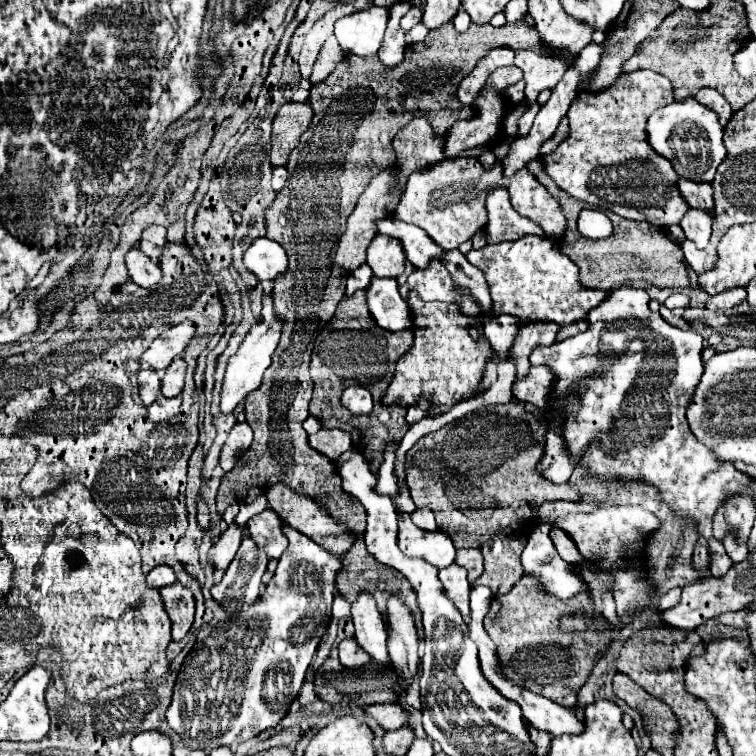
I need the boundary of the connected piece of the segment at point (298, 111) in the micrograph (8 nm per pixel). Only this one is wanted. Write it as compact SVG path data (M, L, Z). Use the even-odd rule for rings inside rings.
M289 102L283 104L275 116L273 122L273 148L271 148L271 164L273 166L285 166L289 160L289 152L295 150L299 144L301 134L311 124L313 110L309 104Z

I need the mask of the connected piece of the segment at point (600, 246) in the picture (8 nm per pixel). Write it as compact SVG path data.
M541 158L529 162L527 168L549 190L549 194L559 200L559 204L563 208L563 214L567 218L567 234L563 236L563 240L559 244L561 244L561 250L579 266L579 270L581 270L581 284L585 288L613 290L615 286L619 286L617 278L621 278L621 284L625 284L625 280L623 280L625 272L617 274L611 266L631 266L631 270L637 274L635 278L647 280L647 282L651 282L657 288L687 288L689 286L689 278L687 278L687 270L685 270L685 264L683 264L685 258L683 258L681 246L671 242L663 228L651 226L649 222L631 222L627 218L619 218L617 214L607 214L611 218L611 222L613 222L613 234L609 238L603 238L603 240L583 238L579 234L579 230L577 230L577 214L583 208L589 208L589 206L585 202L581 202L581 200L575 200L573 196L569 196L561 188L557 188L557 184L543 172L543 160Z

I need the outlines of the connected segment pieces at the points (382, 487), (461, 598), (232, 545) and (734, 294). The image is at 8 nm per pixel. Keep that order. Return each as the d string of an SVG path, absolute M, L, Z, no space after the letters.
M389 444L385 450L385 462L379 468L379 482L377 482L377 492L379 494L389 494L391 498L397 494L397 478L393 474L393 462L395 462L395 450L397 444Z
M451 564L449 568L439 570L439 580L443 582L447 596L455 602L455 606L459 608L463 618L469 618L469 614L471 614L471 610L469 610L471 586L467 582L467 570L457 564Z
M229 524L229 528L225 532L221 532L219 540L215 542L215 546L209 550L209 560L215 568L223 568L227 570L227 566L231 564L235 552L239 550L239 544L245 536L247 528L239 526L239 524Z
M731 288L731 290L723 292L723 294L717 294L717 296L709 298L707 304L705 304L705 308L709 308L709 310L711 310L711 308L727 310L727 308L733 308L733 306L737 306L739 302L743 302L745 296L747 296L747 290L745 290L745 288Z

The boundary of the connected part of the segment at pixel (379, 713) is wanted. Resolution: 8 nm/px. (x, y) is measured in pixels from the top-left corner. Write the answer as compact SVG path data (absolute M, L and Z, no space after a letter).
M373 704L367 708L367 716L375 718L385 730L397 730L407 724L407 712L399 708L399 704Z

